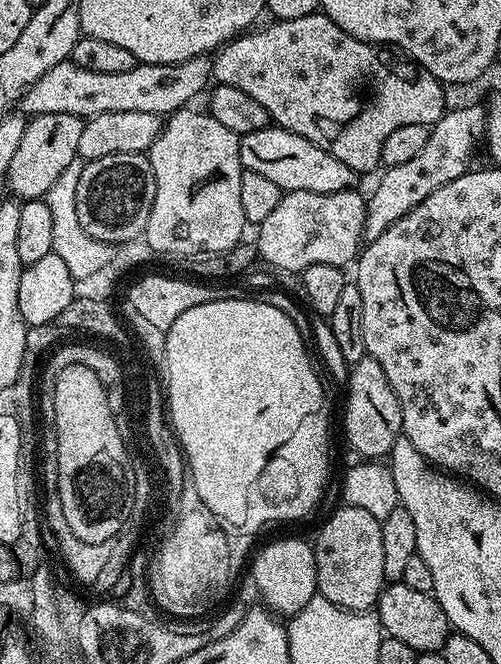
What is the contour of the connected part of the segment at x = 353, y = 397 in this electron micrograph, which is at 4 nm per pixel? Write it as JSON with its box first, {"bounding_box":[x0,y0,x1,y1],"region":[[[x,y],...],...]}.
{"bounding_box":[344,354,402,458],"region":[[[365,354],[357,364],[351,365],[348,376],[348,401],[344,404],[344,436],[348,444],[360,458],[384,458],[389,455],[394,442],[402,434],[402,410],[390,382],[386,378],[386,370],[378,366],[374,357]]]}

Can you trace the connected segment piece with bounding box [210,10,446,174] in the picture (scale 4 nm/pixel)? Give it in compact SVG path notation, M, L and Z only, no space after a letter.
M323 11L306 14L306 18L271 23L265 28L249 30L223 45L211 61L211 79L216 84L234 86L250 94L254 102L266 106L269 121L275 127L290 130L314 142L314 146L322 146L322 150L334 154L338 162L346 162L346 166L358 174L375 173L381 167L382 146L393 130L419 124L431 126L444 116L446 88L434 74L415 62L399 64L387 47L368 44L346 34L346 30Z

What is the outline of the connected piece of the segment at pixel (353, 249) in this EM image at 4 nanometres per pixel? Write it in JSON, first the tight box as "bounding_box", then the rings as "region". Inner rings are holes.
{"bounding_box":[258,190,366,274],"region":[[[356,190],[334,194],[285,192],[266,222],[258,225],[259,259],[293,274],[319,264],[344,268],[351,265],[361,251],[365,222],[366,200]]]}

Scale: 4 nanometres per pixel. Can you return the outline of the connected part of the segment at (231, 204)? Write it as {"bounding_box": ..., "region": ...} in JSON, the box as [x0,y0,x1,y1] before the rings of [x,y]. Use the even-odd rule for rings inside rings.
{"bounding_box":[146,106,246,258],"region":[[[189,106],[173,112],[163,121],[158,138],[146,155],[154,170],[154,206],[146,229],[149,230],[152,244],[161,254],[187,258],[201,249],[230,250],[242,237],[246,221],[242,214],[242,174],[240,166],[240,137],[234,130],[226,130],[222,122],[209,116],[207,111],[195,112]]]}

